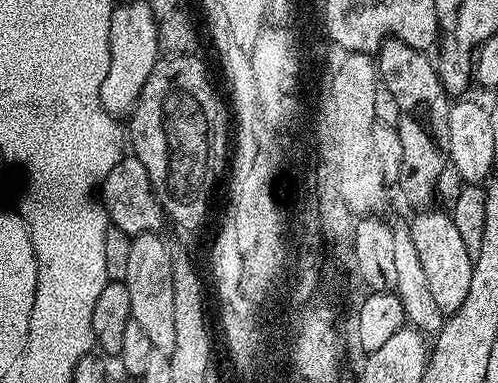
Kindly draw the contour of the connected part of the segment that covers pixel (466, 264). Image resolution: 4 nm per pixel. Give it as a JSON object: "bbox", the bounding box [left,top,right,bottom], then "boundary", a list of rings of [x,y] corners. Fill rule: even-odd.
{"bbox":[410,209,473,317],"boundary":[[[424,209],[419,212],[416,220],[410,223],[415,252],[421,262],[423,272],[426,273],[427,287],[434,297],[438,311],[444,317],[453,315],[466,298],[470,289],[470,273],[472,272],[473,252],[466,249],[458,228],[454,226],[451,214],[447,210],[432,211]]]}

